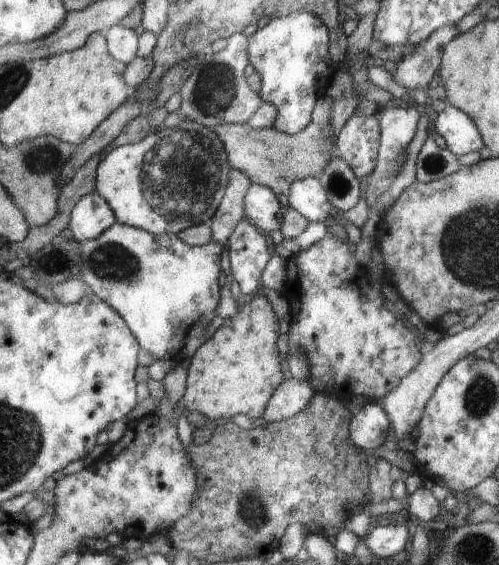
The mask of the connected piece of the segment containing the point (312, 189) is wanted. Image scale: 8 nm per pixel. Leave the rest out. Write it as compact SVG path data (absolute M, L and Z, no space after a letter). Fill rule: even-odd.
M309 176L294 182L289 195L289 206L302 214L309 222L324 221L333 208L318 177Z

